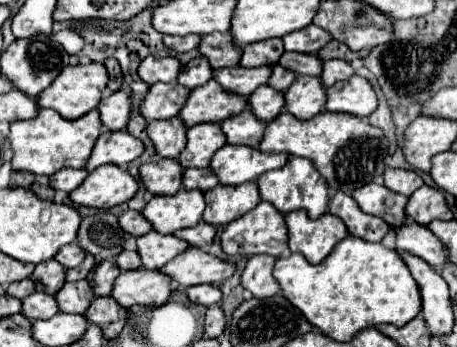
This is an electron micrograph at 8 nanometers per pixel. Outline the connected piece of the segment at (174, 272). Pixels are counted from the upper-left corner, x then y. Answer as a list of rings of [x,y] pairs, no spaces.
[[[188,247],[160,269],[160,273],[168,275],[172,281],[184,287],[200,283],[222,283],[224,279],[232,277],[234,271],[234,265],[194,247]]]

